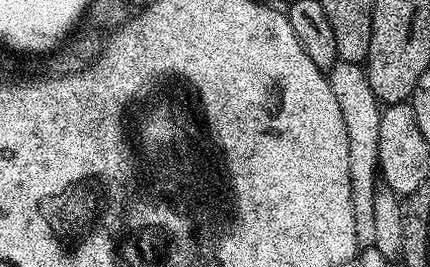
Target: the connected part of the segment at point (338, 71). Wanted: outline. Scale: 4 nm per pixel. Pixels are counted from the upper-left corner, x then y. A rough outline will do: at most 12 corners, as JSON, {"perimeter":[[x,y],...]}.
{"perimeter":[[345,60],[326,75],[350,142],[360,248],[374,242],[378,122],[368,73]]}

